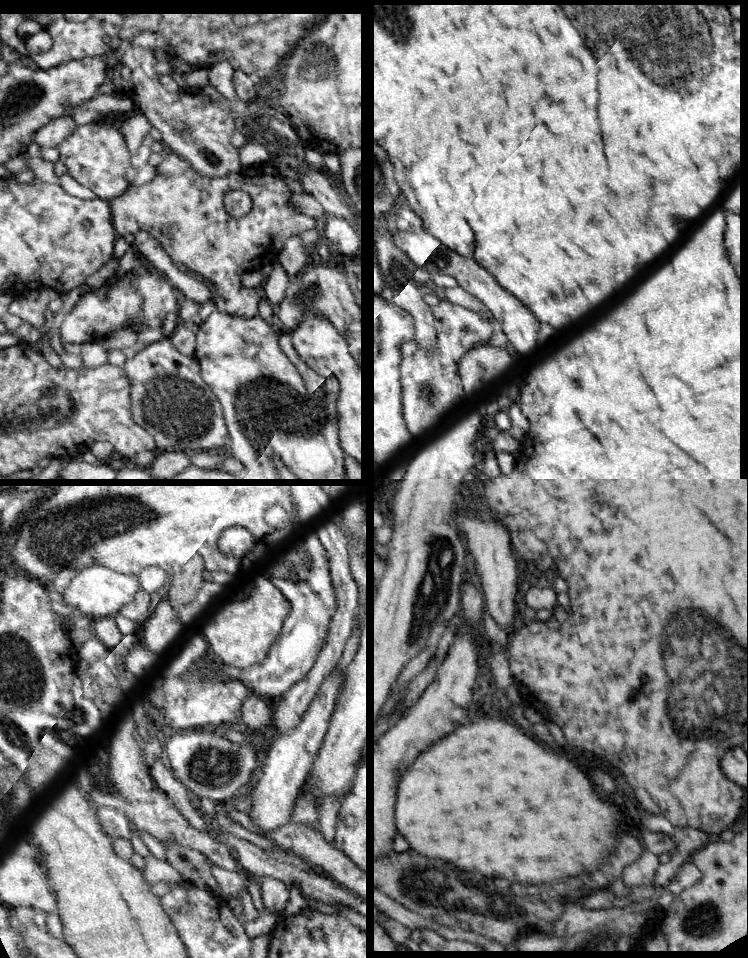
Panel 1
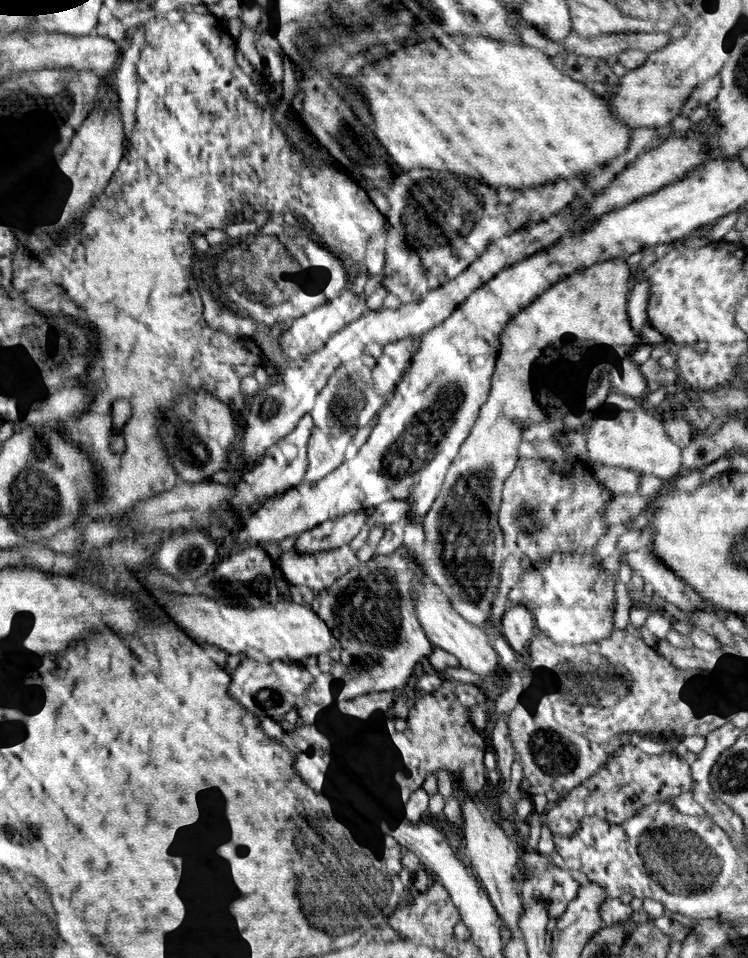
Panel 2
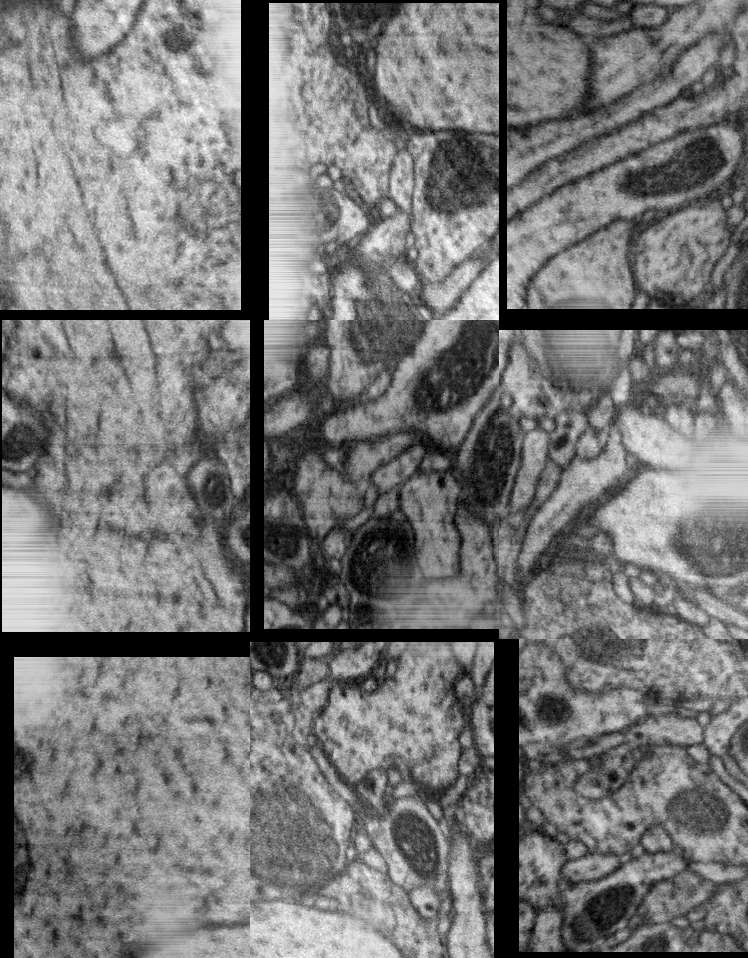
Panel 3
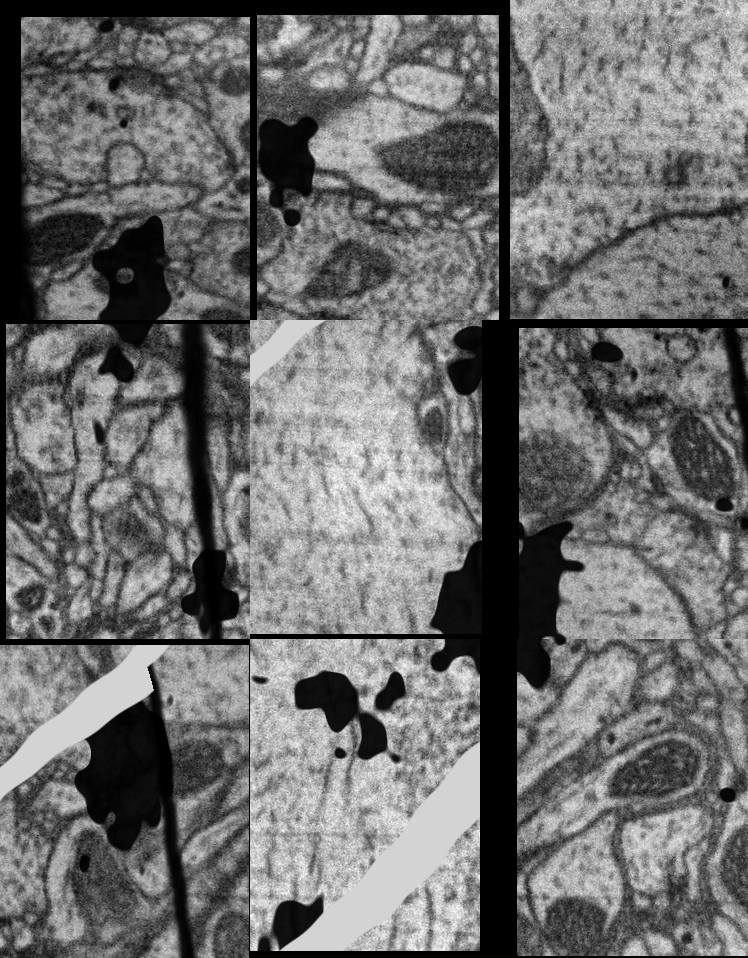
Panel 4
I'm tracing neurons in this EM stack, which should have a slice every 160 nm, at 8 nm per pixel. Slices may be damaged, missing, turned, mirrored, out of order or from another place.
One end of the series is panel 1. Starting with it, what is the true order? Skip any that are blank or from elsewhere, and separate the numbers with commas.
1, 4, 3, 2

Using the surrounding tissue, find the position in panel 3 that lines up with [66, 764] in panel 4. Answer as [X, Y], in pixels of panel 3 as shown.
[338, 184]

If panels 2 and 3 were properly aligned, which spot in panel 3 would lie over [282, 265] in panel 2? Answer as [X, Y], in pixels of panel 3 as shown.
[318, 202]

